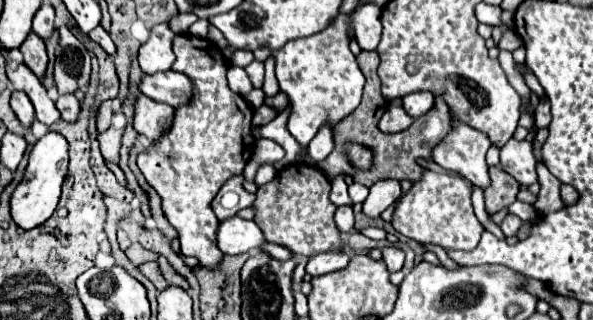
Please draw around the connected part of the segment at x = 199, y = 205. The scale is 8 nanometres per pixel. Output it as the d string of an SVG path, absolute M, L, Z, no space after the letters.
M178 34L172 40L172 48L176 54L172 70L192 80L192 98L188 104L176 108L172 126L160 140L152 142L150 150L138 154L138 168L146 182L158 192L164 216L178 232L180 252L212 268L220 264L224 254L216 246L218 218L210 202L228 178L244 170L254 152L254 136L250 132L252 106L244 96L228 88L228 60L216 44L192 34Z

